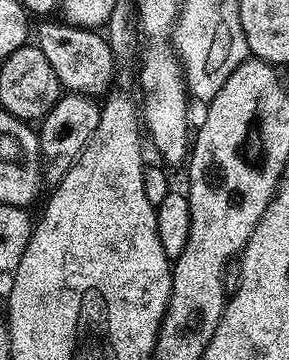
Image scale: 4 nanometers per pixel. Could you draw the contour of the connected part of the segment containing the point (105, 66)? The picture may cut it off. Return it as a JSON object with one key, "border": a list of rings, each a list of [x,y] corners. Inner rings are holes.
{"border":[[[50,21],[39,22],[42,24],[38,27],[36,45],[42,50],[44,57],[48,57],[48,65],[52,65],[52,73],[56,73],[59,84],[67,92],[75,95],[105,96],[111,90],[110,82],[114,79],[116,66],[114,53],[107,43],[107,36],[97,30],[75,27],[64,21],[46,22]]]}

